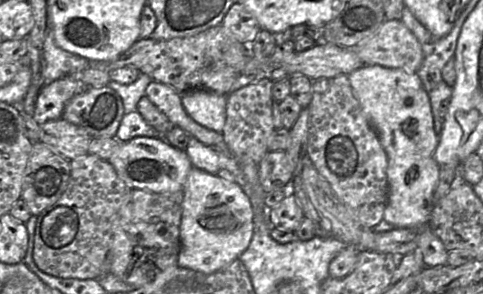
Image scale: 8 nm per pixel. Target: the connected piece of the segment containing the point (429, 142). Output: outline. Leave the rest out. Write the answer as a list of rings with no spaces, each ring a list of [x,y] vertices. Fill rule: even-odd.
[[[363,65],[348,75],[350,86],[360,106],[378,134],[380,143],[388,158],[388,197],[383,220],[396,228],[419,229],[417,249],[425,267],[447,265],[448,251],[439,237],[427,227],[434,207],[434,188],[438,181],[440,165],[434,159],[439,136],[434,130],[431,103],[423,84],[416,73],[403,69],[386,68],[380,65]]]

